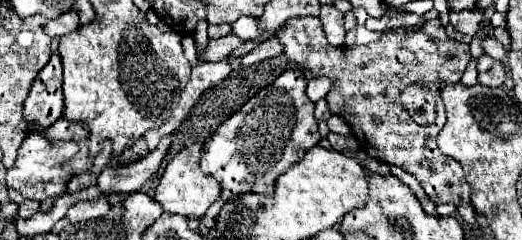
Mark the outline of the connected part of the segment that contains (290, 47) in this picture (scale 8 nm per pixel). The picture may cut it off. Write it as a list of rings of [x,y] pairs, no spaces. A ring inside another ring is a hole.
[[[313,16],[287,20],[275,36],[283,42],[283,52],[289,60],[311,70],[315,76],[331,76],[335,80],[335,88],[325,100],[331,112],[351,126],[359,146],[369,152],[371,158],[395,164],[413,174],[435,204],[461,206],[471,202],[461,164],[445,156],[435,142],[445,124],[439,92],[447,84],[447,78],[455,78],[455,82],[461,80],[471,60],[469,44],[449,38],[439,20],[431,20],[419,30],[407,30],[405,26],[385,30],[379,40],[357,48],[333,48],[325,40],[321,22]],[[411,84],[423,84],[435,96],[437,120],[433,124],[419,126],[403,108],[401,92]]]

